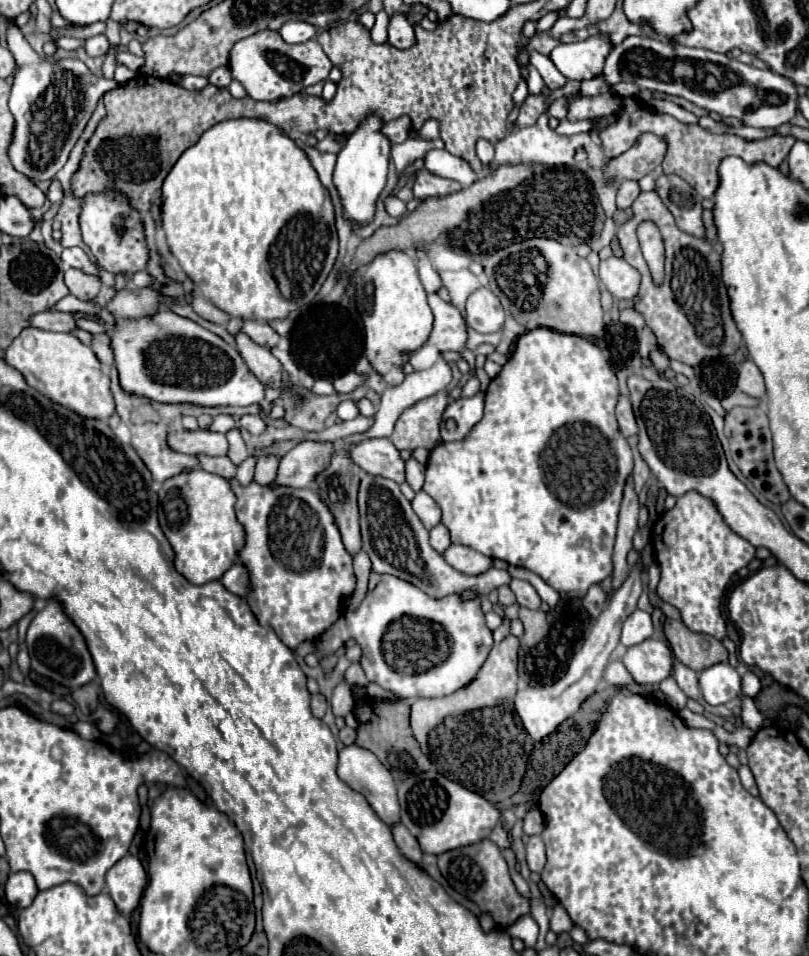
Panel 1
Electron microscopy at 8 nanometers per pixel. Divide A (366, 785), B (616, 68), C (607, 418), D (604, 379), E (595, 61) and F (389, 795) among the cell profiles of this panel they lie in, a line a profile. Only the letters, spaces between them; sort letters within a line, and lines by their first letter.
A F
B
C D
E

